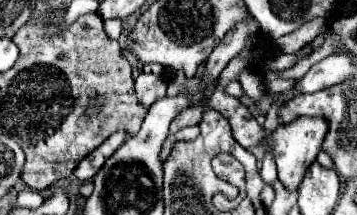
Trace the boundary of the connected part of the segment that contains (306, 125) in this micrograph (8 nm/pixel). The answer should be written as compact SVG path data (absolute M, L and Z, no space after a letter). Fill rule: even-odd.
M296 118L294 122L280 126L274 136L272 136L272 150L274 150L274 158L276 158L276 166L278 166L278 180L286 186L286 190L298 190L306 170L310 168L310 164L316 160L322 140L326 136L328 128L326 128L326 120L324 118Z

